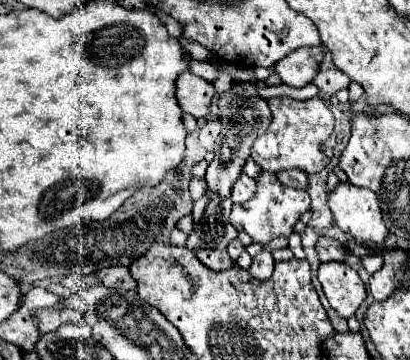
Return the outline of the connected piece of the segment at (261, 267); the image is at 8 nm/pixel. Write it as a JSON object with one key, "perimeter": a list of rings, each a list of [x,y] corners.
{"perimeter":[[[260,252],[258,256],[252,258],[252,266],[248,268],[248,272],[258,278],[258,280],[268,280],[274,272],[274,258],[270,252]]]}

